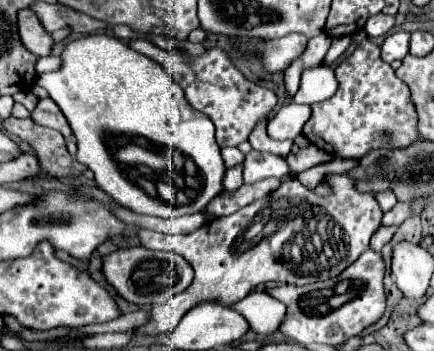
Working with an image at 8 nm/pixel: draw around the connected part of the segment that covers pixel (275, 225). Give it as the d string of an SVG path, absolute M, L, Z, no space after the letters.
M327 174L323 180L331 184L331 196L317 196L313 190L305 188L299 180L285 180L279 190L271 192L269 196L251 202L249 206L241 208L239 212L223 218L215 218L207 222L195 232L169 236L163 232L153 230L139 230L137 238L141 246L149 250L169 250L183 256L195 270L195 278L187 290L175 294L167 304L151 306L151 320L137 328L141 334L163 334L173 330L185 312L189 312L195 304L203 300L217 300L221 304L235 304L235 300L243 300L257 284L263 282L285 282L285 284L309 284L327 278L339 276L347 266L351 266L367 248L373 232L381 226L383 212L377 200L371 194L361 194L355 188L355 182L347 174Z

